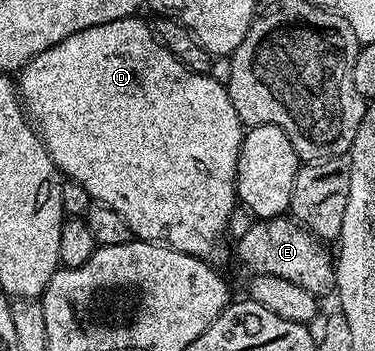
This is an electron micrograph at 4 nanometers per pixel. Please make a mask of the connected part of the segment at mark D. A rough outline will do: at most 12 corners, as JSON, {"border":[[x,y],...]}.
{"border":[[139,16],[18,71],[64,179],[212,264],[245,133]]}

